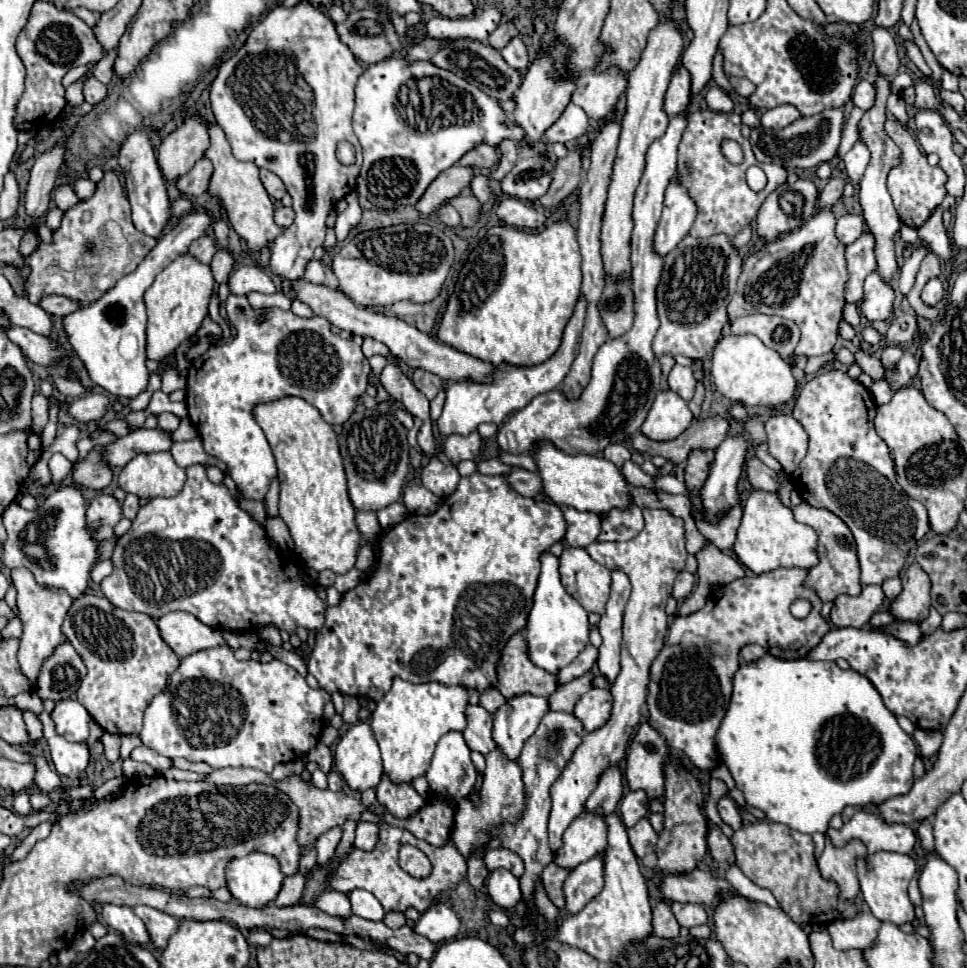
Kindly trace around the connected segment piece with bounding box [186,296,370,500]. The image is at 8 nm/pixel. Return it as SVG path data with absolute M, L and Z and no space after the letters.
M228 296L226 314L230 324L236 328L236 336L222 346L210 346L200 358L190 362L186 378L186 406L194 428L204 440L204 450L230 468L232 480L246 498L262 500L268 492L270 480L276 476L276 460L262 428L254 418L254 408L286 396L298 396L318 408L328 424L344 424L358 406L358 396L366 392L370 364L356 342L342 340L330 330L330 322L326 318L300 318L290 310L268 308L266 320L258 324L256 316L260 310L252 310L246 296Z

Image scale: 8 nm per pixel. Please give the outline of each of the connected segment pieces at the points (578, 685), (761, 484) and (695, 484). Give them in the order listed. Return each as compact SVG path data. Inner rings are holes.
M588 672L576 680L572 680L570 684L560 686L560 690L556 690L550 696L550 710L562 710L562 712L572 712L576 702L580 700L582 694L586 694L592 688L592 680L594 674Z
M750 458L746 462L746 476L748 482L758 488L758 490L766 490L766 492L778 492L780 488L780 480L778 480L778 472L768 468L764 462L760 462L758 458Z
M696 448L688 454L686 466L684 466L684 486L688 490L688 500L692 506L694 520L704 520L704 506L700 500L700 488L704 486L708 474L710 474L710 466L714 462L714 450L702 450Z

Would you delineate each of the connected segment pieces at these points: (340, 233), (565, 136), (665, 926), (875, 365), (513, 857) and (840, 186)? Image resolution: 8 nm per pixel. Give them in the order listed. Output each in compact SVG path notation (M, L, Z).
M352 190L352 194L348 194L344 200L348 202L348 208L338 214L336 228L334 228L338 242L346 240L348 232L360 222L360 216L362 216L362 208L360 208L360 204L358 204L358 192L356 192L356 190Z
M570 102L562 112L562 116L546 130L544 136L548 142L570 142L580 138L588 130L588 126L590 120L584 114L584 110L580 110L580 106Z
M658 902L658 906L654 908L652 924L654 924L654 934L660 938L676 938L678 936L680 924L676 922L668 902Z
M860 350L860 352L856 352L856 362L862 366L862 370L864 370L866 374L872 376L874 382L882 380L882 376L884 376L884 366L882 366L880 358L868 356L868 354L864 354L864 352Z
M496 848L496 850L488 850L484 854L484 864L486 868L492 872L496 868L506 868L510 870L516 878L522 878L524 874L524 862L518 854L506 850L506 848Z
M840 176L830 178L830 182L824 186L824 190L822 190L820 196L818 196L820 208L830 208L834 202L838 202L838 198L840 198L842 192L844 192L844 184L846 184L846 180L842 180Z

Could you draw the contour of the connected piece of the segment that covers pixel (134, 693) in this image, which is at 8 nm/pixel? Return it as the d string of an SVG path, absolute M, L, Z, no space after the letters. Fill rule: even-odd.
M82 594L72 602L62 632L88 668L76 692L78 702L104 730L112 734L140 734L148 702L164 690L170 674L180 664L180 658L160 638L156 622L146 614L120 610L104 596Z

